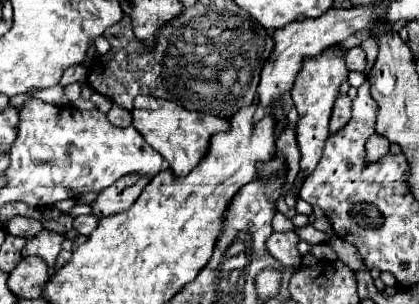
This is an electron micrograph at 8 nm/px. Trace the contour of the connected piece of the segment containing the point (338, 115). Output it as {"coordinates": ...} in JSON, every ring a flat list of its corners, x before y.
{"coordinates":[[339,95,333,105,331,133,337,133,341,127,345,127,349,119,351,119,351,99,347,95]]}

